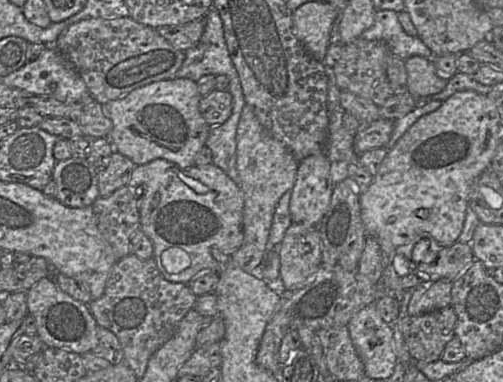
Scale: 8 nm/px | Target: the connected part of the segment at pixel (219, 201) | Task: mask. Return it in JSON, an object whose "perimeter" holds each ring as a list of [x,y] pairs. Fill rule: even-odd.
{"perimeter":[[[154,159],[149,163],[134,167],[128,186],[135,189],[142,186],[144,189],[144,193],[137,200],[140,229],[151,240],[153,258],[166,280],[189,284],[199,274],[219,273],[222,266],[212,256],[211,247],[215,246],[225,255],[231,256],[241,246],[244,238],[244,194],[241,188],[215,164],[211,163],[201,167],[195,164],[190,168],[182,169],[168,160]],[[186,176],[201,181],[208,188],[208,191],[204,194],[193,191],[185,183]]]}

